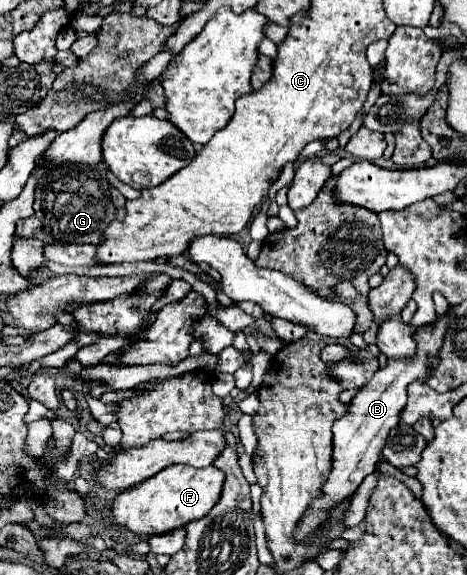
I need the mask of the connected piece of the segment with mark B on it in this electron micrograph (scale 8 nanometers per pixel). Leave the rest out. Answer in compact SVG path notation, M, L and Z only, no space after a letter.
M438 317L434 321L434 329L430 329L430 331L420 329L414 335L416 343L418 343L416 357L414 359L388 359L388 365L384 369L378 369L374 373L374 377L360 389L360 393L354 395L354 399L348 403L348 413L344 417L340 417L338 421L334 421L334 427L332 427L332 433L334 433L334 451L332 451L334 463L332 463L332 473L330 473L326 485L322 487L324 499L316 499L312 503L310 511L306 511L304 519L300 521L300 525L294 533L296 541L304 541L314 529L318 529L326 519L326 511L332 505L340 503L342 499L350 497L358 489L362 479L368 473L376 471L376 463L382 455L382 447L386 443L388 431L398 425L400 411L406 405L406 387L416 379L422 379L422 381L428 379L428 375L432 371L432 365L436 365L438 349L442 345L442 337L448 329L448 323L450 323L448 317Z

